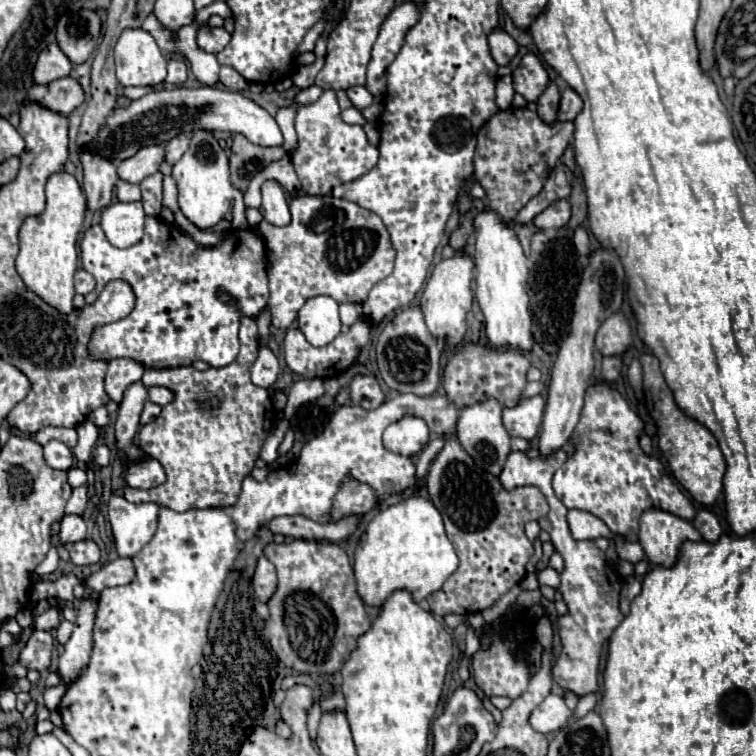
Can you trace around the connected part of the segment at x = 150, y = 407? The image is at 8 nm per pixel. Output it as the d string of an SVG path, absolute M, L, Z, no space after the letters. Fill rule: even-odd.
M146 401L146 403L144 403L144 409L142 409L142 413L140 413L140 425L152 423L152 421L160 415L160 411L162 411L160 405L156 405L156 403L152 403L152 401Z

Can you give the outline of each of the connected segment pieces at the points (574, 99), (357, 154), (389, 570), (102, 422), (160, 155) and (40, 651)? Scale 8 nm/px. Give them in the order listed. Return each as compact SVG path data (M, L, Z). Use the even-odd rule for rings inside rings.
M566 87L564 93L562 93L562 99L560 99L560 109L558 109L558 121L574 121L574 117L582 111L584 103L580 99L580 95Z
M324 91L312 105L304 105L294 117L298 133L298 149L290 155L302 191L308 195L328 195L336 185L354 181L366 175L378 161L378 147L374 147L360 125L348 125L340 117L340 107L334 91Z
M414 495L378 511L354 553L354 575L364 603L380 607L396 589L408 589L420 603L456 571L458 555L446 537L440 511L428 497Z
M100 406L88 415L88 419L90 419L97 428L104 428L109 423L110 416L107 408Z
M160 145L144 147L134 157L118 163L118 177L128 183L140 183L144 177L156 173L164 163L164 149Z
M32 631L28 643L20 651L18 663L22 667L26 667L28 671L34 669L38 673L44 673L50 669L52 647L54 647L54 641L52 641L52 635L48 631Z

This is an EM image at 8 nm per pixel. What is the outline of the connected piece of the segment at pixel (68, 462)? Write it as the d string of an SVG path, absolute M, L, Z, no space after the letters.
M50 441L44 445L44 459L52 469L64 469L64 471L74 467L76 463L70 447L66 447L60 441Z

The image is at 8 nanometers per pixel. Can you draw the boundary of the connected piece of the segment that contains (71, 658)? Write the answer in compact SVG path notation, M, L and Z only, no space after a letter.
M90 597L82 599L78 607L78 619L74 623L74 633L64 645L66 651L60 655L60 663L58 663L58 673L66 685L78 679L88 667L90 653L92 653L94 615L96 615L96 603Z

